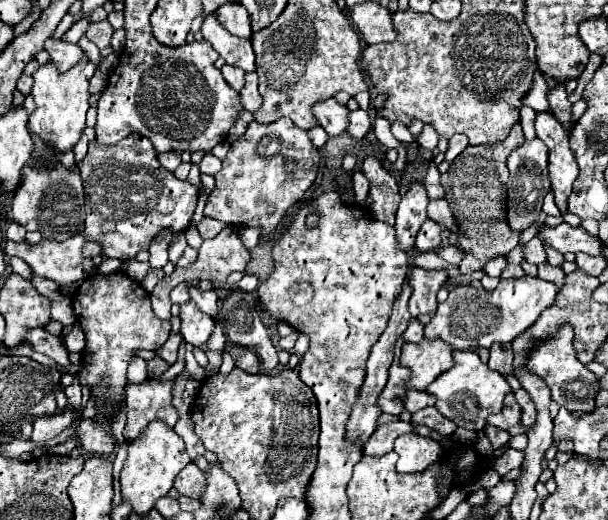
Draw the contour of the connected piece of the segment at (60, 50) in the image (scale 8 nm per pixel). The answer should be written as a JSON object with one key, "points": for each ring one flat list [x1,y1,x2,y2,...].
{"points":[[48,38,48,40,44,42,44,48,46,48,46,52,50,54,50,60,52,60,52,62,58,66,58,70,62,70,62,72,70,70,70,68,78,62,78,58,82,58,82,54,84,54,76,44,64,42,62,38,60,38,60,40]]}

